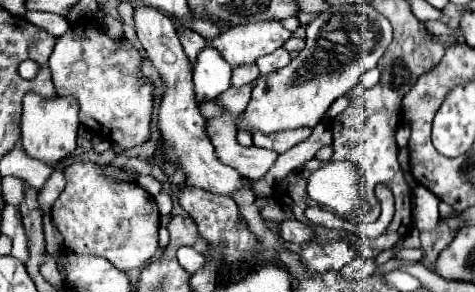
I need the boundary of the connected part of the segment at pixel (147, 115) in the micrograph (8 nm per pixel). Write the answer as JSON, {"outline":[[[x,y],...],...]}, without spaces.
{"outline":[[[91,22],[73,24],[55,43],[49,69],[57,95],[73,95],[79,101],[79,119],[93,133],[107,137],[121,149],[143,145],[151,139],[153,113],[153,83],[141,73],[143,57],[127,39],[115,41]]]}

